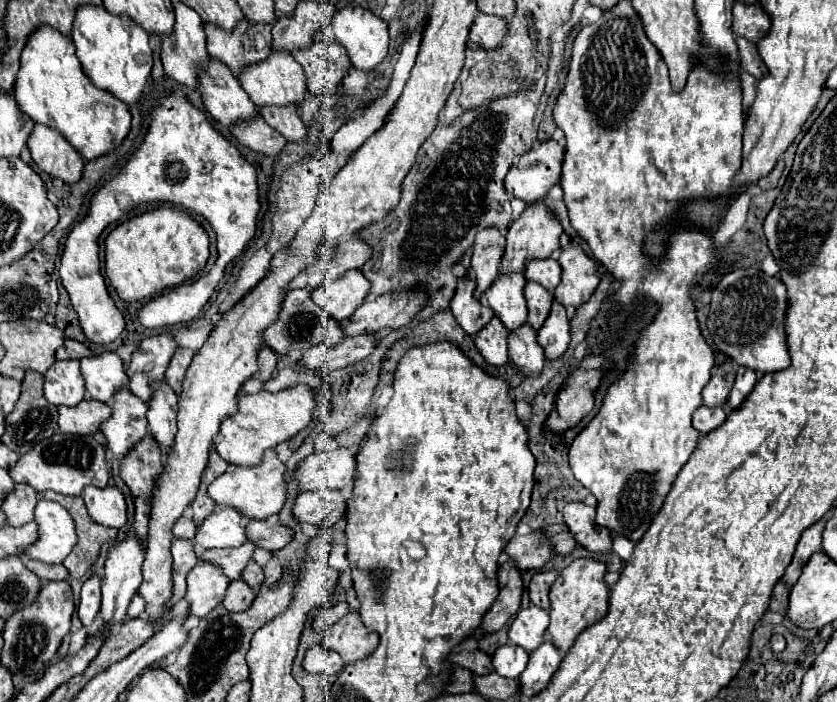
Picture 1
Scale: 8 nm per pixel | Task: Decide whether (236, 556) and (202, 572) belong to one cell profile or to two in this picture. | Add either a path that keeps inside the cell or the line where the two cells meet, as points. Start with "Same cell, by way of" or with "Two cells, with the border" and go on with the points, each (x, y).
Two cells, with the border (202, 559), (212, 561), (214, 564), (220, 565), (224, 569), (225, 575), (227, 575), (227, 577), (229, 577), (229, 579), (232, 580)

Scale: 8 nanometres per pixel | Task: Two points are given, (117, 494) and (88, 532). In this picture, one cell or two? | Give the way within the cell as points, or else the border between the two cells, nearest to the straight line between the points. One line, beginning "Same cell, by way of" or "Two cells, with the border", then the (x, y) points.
Two cells, with the border (82, 496), (93, 521), (96, 521), (99, 525), (119, 530)

